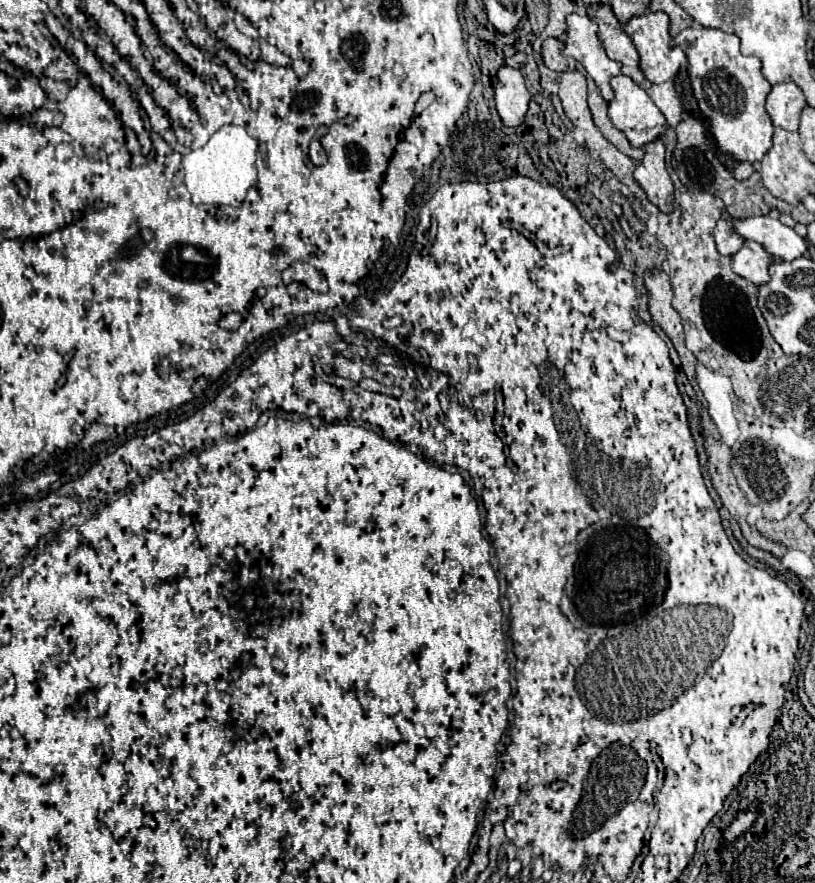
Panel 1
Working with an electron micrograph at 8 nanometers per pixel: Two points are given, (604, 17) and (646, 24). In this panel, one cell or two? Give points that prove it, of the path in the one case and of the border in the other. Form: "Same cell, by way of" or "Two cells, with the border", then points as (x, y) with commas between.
Two cells, with the border (623, 25), (624, 32), (632, 40), (638, 51), (640, 68), (644, 73), (645, 82)

